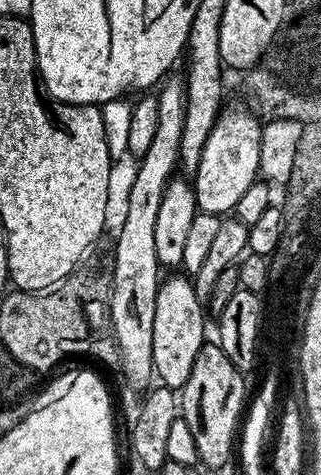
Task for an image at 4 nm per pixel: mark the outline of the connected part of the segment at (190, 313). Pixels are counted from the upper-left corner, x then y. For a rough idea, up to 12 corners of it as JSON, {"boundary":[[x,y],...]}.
{"boundary":[[186,274],[157,289],[153,371],[181,389],[203,347],[204,300]]}

